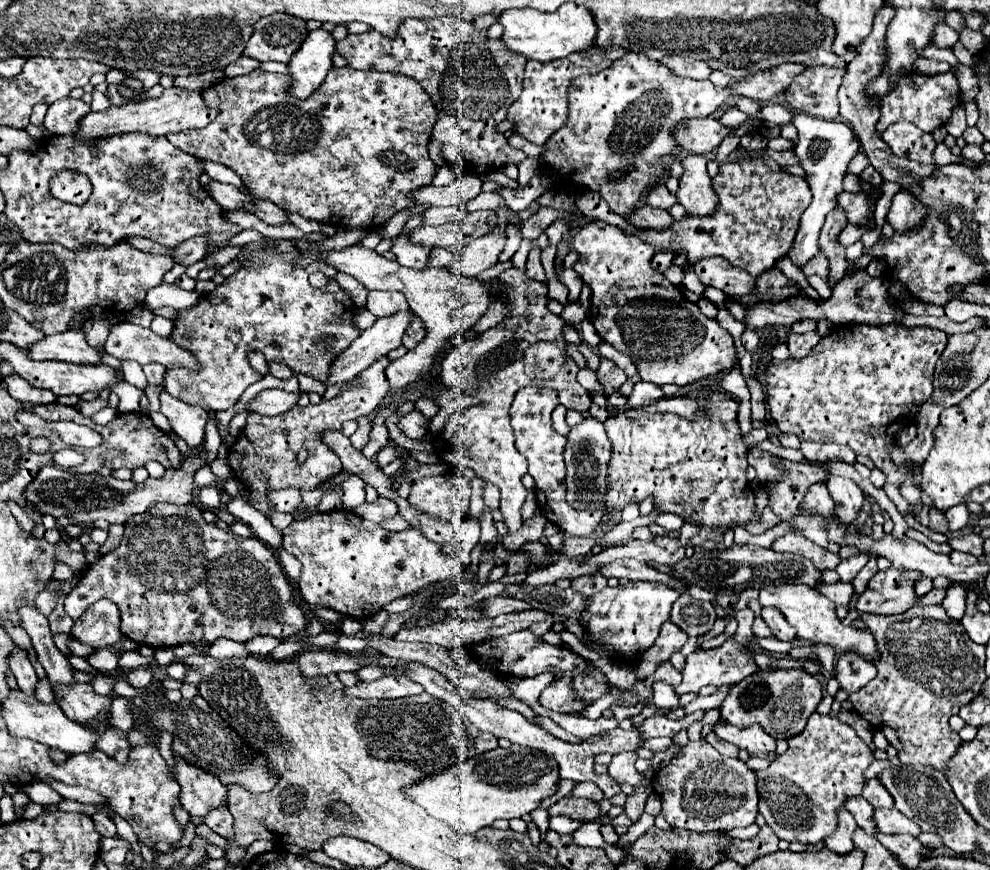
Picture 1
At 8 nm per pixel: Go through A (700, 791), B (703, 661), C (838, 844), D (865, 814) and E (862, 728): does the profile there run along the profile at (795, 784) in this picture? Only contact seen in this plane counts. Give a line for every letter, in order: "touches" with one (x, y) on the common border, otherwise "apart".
A: touches (757, 792)
B: apart
C: touches (837, 822)
D: touches (850, 798)
E: touches (855, 732)

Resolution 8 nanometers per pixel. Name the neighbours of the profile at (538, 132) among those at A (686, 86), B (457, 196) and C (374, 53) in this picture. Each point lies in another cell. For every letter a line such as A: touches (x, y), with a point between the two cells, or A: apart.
A: touches (586, 74)
B: apart
C: touches (521, 89)

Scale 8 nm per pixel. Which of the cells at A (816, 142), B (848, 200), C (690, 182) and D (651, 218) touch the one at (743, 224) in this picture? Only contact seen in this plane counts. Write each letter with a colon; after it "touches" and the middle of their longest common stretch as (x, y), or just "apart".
A: touches (801, 214)
B: apart
C: touches (715, 205)
D: touches (659, 230)

